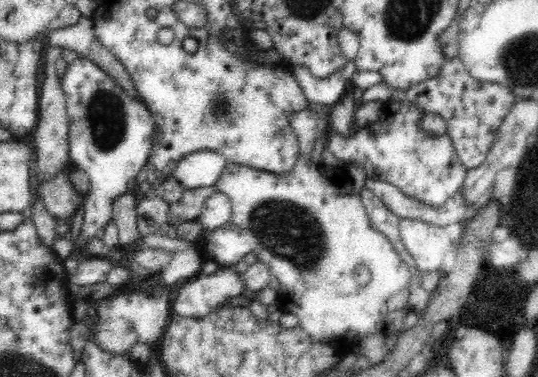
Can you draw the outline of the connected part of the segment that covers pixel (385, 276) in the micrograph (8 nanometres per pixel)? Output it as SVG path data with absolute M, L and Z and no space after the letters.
M311 109L298 110L290 116L290 125L298 138L299 145L299 156L291 172L274 174L265 170L256 170L244 164L226 163L226 170L223 172L222 178L215 182L215 186L217 191L225 193L229 197L232 204L232 215L227 224L209 231L206 238L207 242L205 242L206 256L223 267L234 268L246 254L254 254L259 261L264 262L270 268L270 272L280 282L280 290L276 298L276 304L280 310L297 315L299 327L317 341L330 344L340 354L348 354L351 352L351 347L357 338L369 336L373 332L380 332L387 337L389 334L403 331L403 319L411 312L411 306L409 306L411 287L409 267L397 254L390 240L381 232L376 231L370 223L362 198L353 189L353 182L351 182L347 167L324 167L321 162L315 163L311 160L310 154L317 136L317 113L311 111Z

